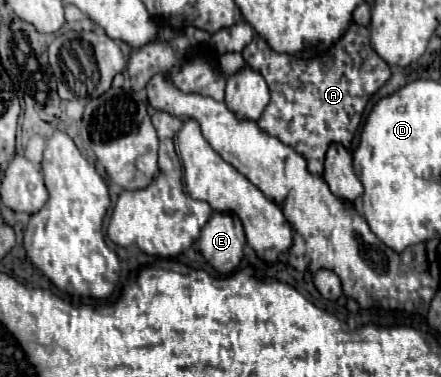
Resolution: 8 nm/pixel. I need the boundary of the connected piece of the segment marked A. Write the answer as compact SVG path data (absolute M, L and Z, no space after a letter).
M351 24L331 48L313 58L247 46L243 50L243 60L255 70L261 70L271 92L271 100L257 121L259 127L297 150L307 160L309 170L319 176L323 174L323 160L329 144L351 144L367 100L391 76L387 62L369 46L369 30L359 24Z

